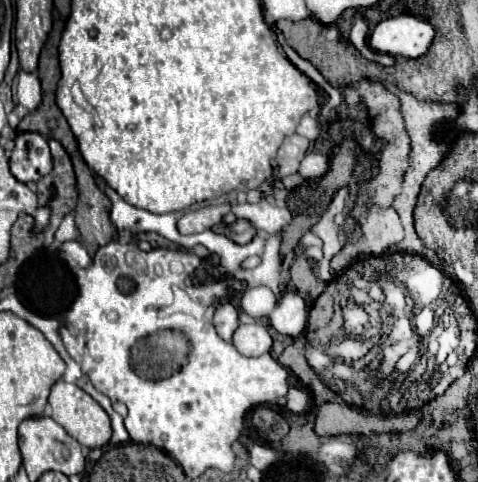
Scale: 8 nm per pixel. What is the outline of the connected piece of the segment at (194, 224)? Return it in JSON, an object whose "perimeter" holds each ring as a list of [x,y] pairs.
{"perimeter":[[[230,202],[218,204],[218,206],[206,206],[194,212],[186,212],[178,220],[178,232],[180,234],[192,234],[192,232],[202,232],[208,230],[210,226],[218,224],[224,214],[230,212]]]}

